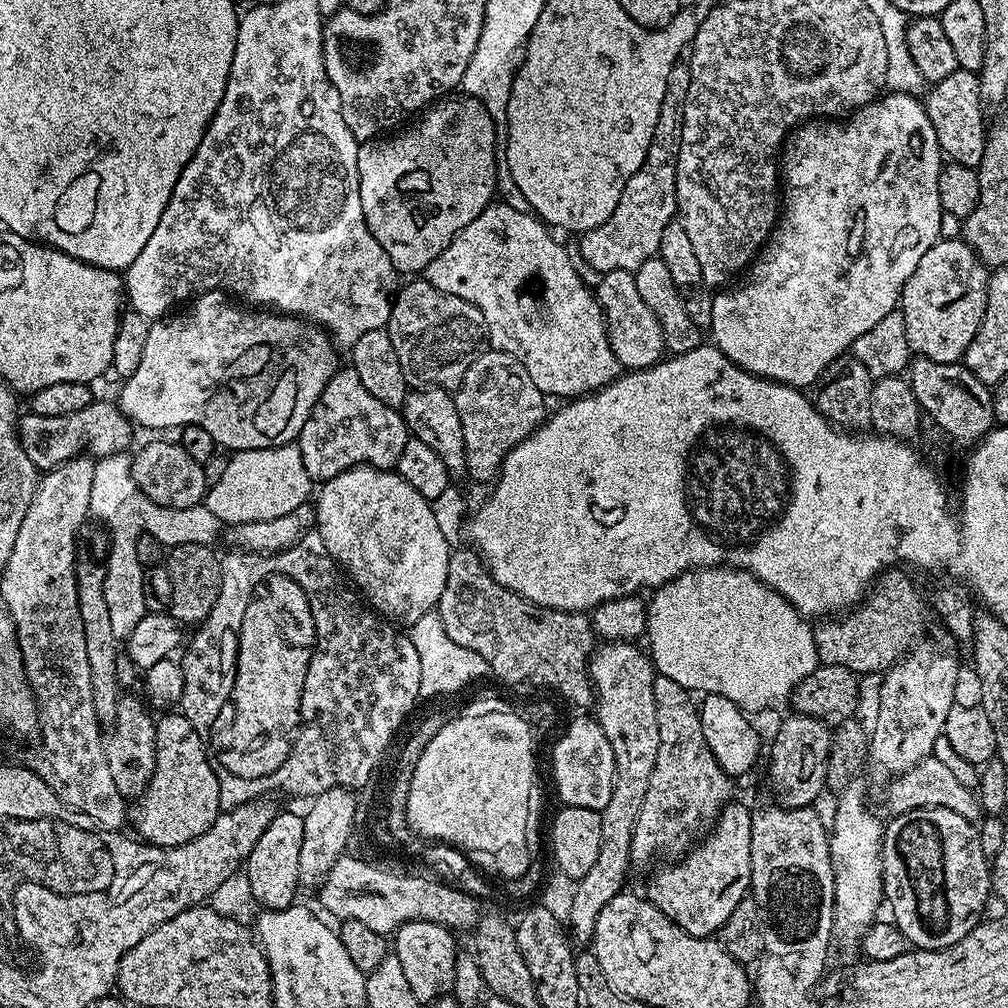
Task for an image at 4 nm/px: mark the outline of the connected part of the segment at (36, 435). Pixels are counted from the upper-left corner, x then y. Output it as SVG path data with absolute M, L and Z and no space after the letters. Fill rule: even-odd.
M93 400L86 408L65 416L42 416L23 413L17 423L17 432L27 457L41 472L56 468L79 455L84 449L94 458L127 451L131 446L134 426L124 410L115 402ZM86 445L86 448L83 448Z

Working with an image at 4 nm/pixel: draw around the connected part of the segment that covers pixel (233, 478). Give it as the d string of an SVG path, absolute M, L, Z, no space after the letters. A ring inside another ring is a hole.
M291 443L277 448L232 452L222 479L209 487L206 505L221 525L231 526L282 518L282 514L298 510L313 492L314 481L306 474L306 466L302 466L299 447Z

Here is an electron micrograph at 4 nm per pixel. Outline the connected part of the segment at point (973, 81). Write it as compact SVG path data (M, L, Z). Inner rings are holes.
M956 67L954 74L935 81L927 89L923 106L928 111L930 126L934 126L934 134L938 138L941 153L953 164L979 169L982 154L986 154L988 137L986 120L984 124L986 109L980 100L979 75L965 68Z

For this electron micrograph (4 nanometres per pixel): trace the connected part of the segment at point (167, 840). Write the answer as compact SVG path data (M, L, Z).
M164 714L156 720L156 765L144 792L130 808L130 824L136 827L135 835L141 841L157 844L159 848L173 848L191 840L197 840L215 822L222 811L218 775L204 749L204 740L194 726L182 714Z

